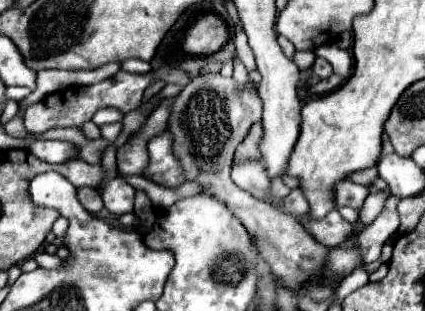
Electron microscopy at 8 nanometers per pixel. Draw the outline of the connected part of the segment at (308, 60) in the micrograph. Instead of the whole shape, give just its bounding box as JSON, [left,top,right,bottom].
[294,51,316,69]

